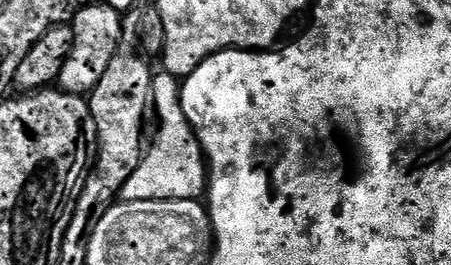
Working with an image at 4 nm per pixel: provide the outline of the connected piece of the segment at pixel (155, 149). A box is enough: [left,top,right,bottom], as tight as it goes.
[122,71,208,201]

